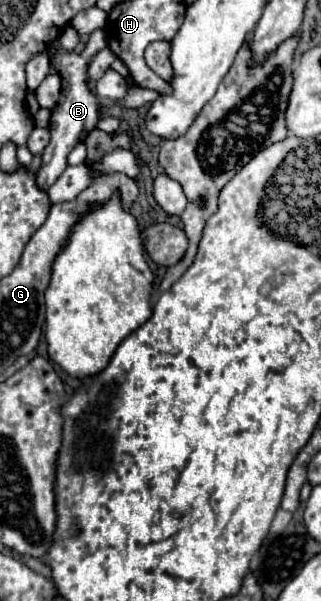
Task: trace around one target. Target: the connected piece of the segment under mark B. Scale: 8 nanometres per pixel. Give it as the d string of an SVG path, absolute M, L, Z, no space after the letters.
M98 28L94 30L90 36L88 36L88 42L86 42L86 48L76 54L76 52L64 52L60 48L56 48L56 44L50 46L50 62L52 66L58 70L60 78L62 78L62 98L58 100L58 104L52 108L52 118L50 118L50 142L48 146L44 148L42 152L42 166L38 170L38 186L42 190L48 190L56 178L64 172L64 168L68 166L66 164L66 156L68 152L86 138L86 134L90 130L96 128L96 124L100 122L100 108L102 108L102 102L100 98L94 94L94 90L88 86L88 66L92 62L92 58L108 46L108 40L106 40L106 32L104 28Z

